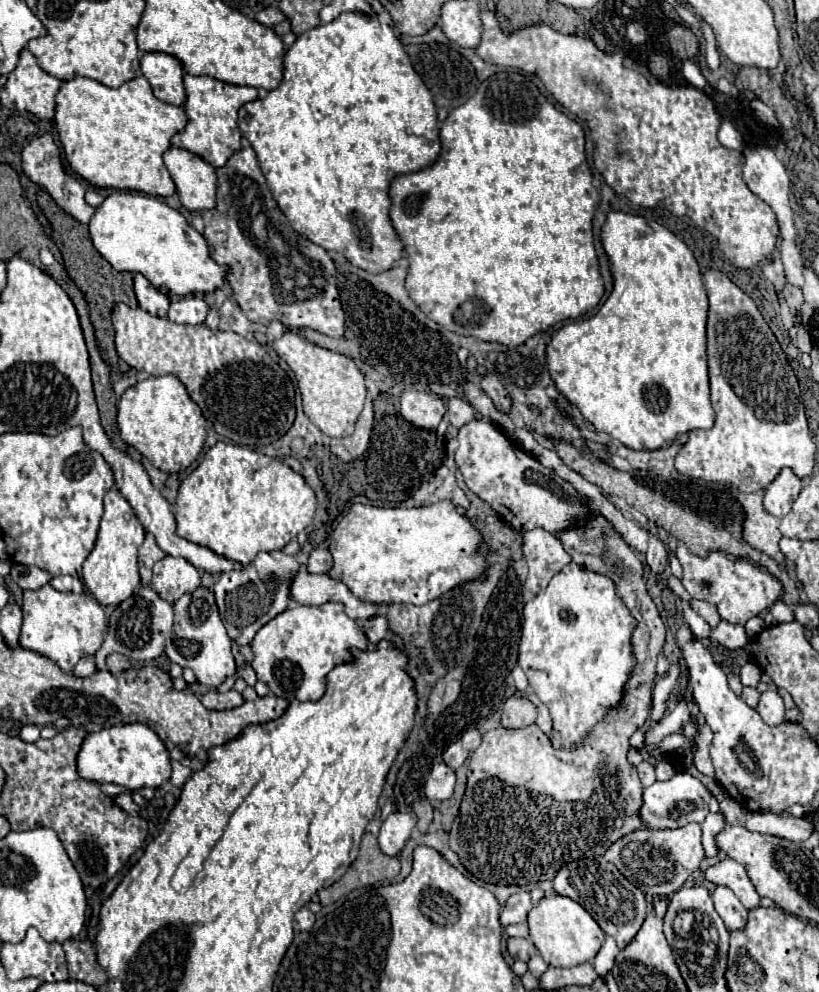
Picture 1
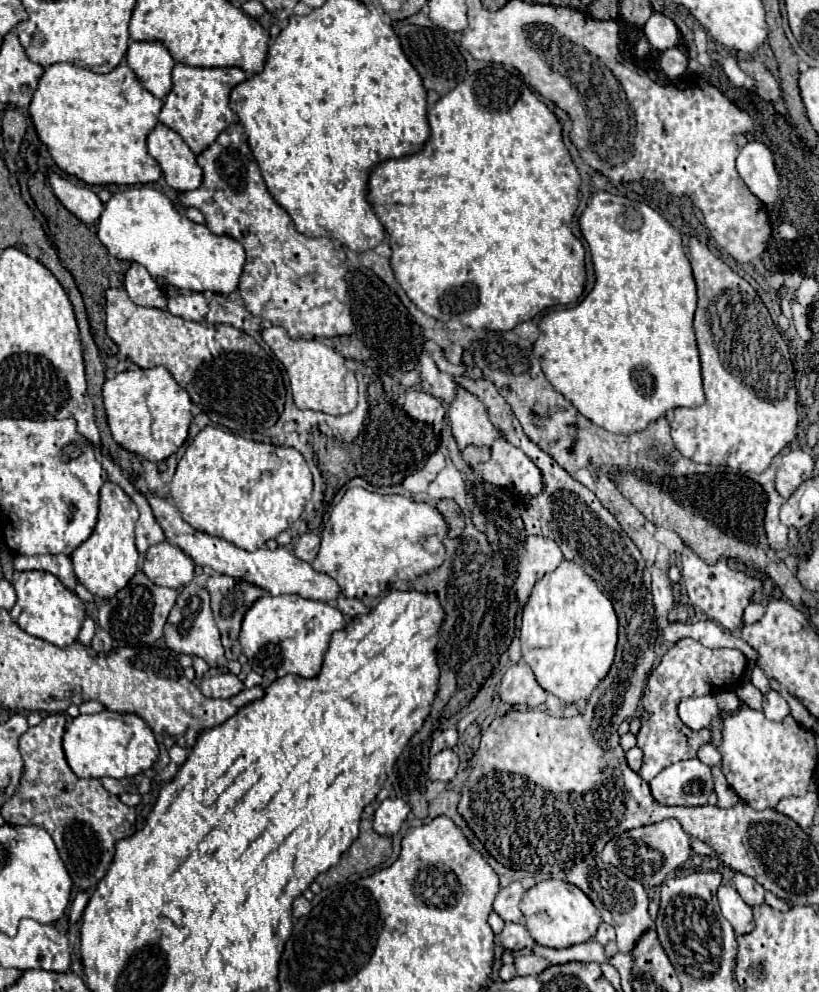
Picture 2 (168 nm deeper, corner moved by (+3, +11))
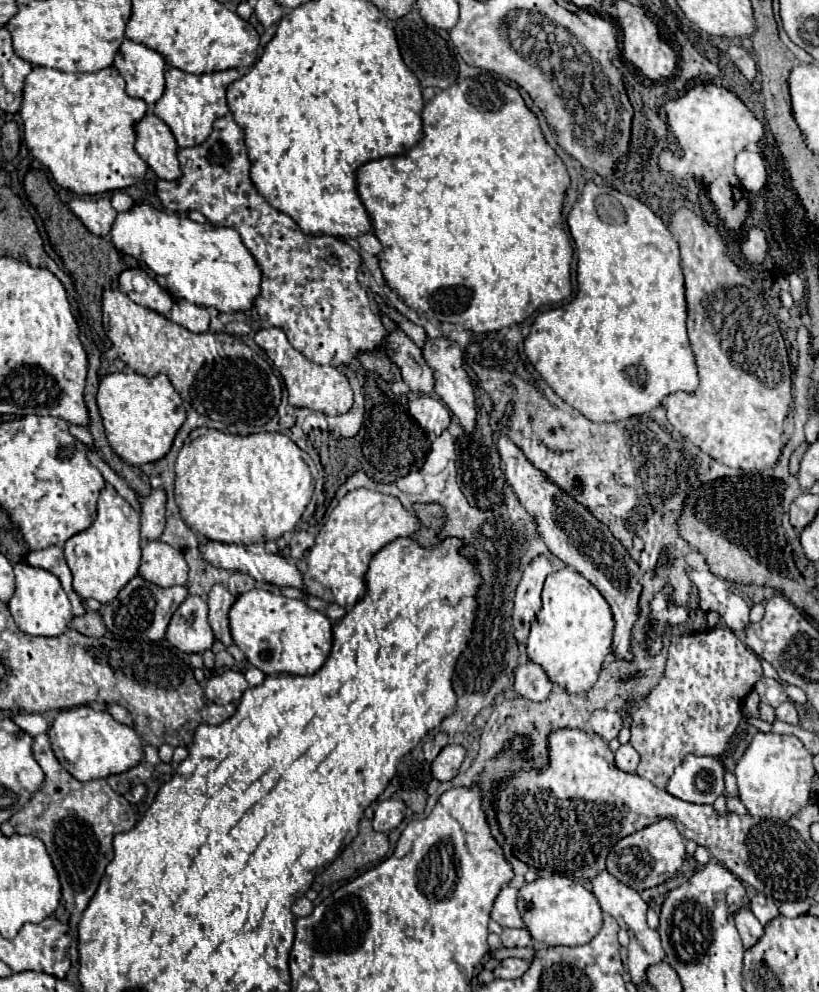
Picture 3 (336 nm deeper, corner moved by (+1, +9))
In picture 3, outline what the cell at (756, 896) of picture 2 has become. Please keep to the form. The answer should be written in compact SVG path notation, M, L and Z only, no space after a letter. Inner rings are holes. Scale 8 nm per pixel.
M762 894L752 896L752 900L750 900L750 910L754 912L754 916L756 916L762 924L766 924L766 922L770 922L772 918L778 916L776 904L774 904L770 898L762 896Z

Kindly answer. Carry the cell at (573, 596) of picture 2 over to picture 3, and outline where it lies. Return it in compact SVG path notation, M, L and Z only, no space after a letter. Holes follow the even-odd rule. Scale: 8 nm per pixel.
M566 566L552 572L544 582L542 608L532 622L526 652L534 664L542 666L550 682L568 694L580 694L596 684L602 664L612 652L612 634L614 616L610 604L582 574Z

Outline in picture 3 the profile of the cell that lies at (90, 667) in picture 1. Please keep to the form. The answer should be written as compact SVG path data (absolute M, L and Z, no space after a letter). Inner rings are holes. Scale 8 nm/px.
M50 546L50 548L46 548L46 550L30 552L30 554L26 556L26 564L28 564L28 566L34 566L34 568L44 568L44 570L52 572L54 576L58 576L64 592L66 592L68 598L70 598L72 614L74 614L74 616L84 616L84 614L86 614L86 608L84 608L80 596L76 594L76 590L74 590L72 586L72 572L70 572L70 568L68 568L68 564L66 564L66 560L64 560L62 548Z

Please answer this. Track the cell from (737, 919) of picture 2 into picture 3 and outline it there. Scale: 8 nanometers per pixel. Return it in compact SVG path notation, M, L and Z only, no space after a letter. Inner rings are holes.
M738 908L734 912L734 922L736 922L740 938L744 942L744 948L754 946L754 942L758 942L758 938L764 934L762 924L758 922L758 918L752 914L750 908Z

